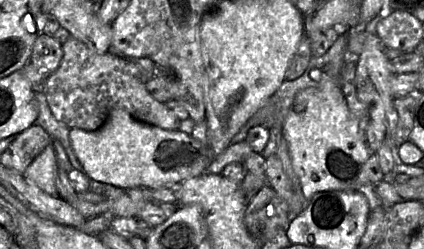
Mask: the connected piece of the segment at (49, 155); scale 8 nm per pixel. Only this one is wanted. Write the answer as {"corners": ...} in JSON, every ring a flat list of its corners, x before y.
{"corners":[[51,142,31,162,23,176,51,196,58,196,56,186,57,159]]}

